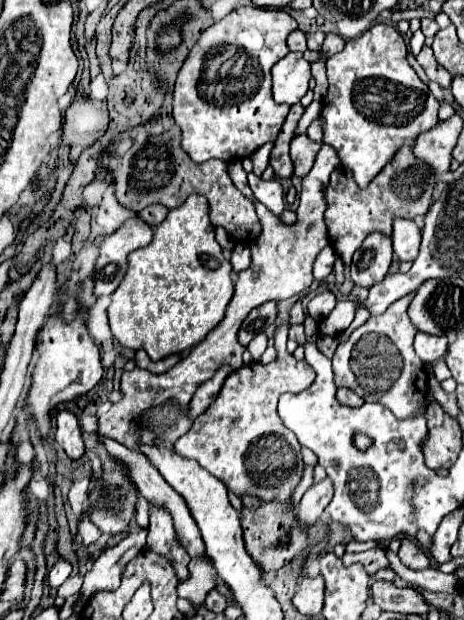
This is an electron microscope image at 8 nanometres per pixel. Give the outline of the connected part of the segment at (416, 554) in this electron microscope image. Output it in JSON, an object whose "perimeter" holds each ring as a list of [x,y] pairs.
{"perimeter":[[[401,538],[401,548],[397,552],[397,556],[401,558],[401,562],[413,570],[423,570],[429,568],[429,558],[427,554],[415,544],[415,540],[411,538]]]}

